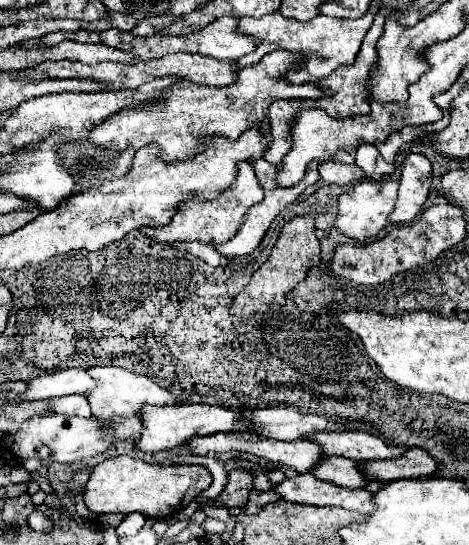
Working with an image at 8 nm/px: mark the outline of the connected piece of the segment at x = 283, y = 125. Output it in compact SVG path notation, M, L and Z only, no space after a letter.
M279 99L271 103L269 107L269 125L271 125L271 135L273 143L265 151L265 159L273 165L279 165L283 157L287 155L287 149L291 149L291 121L295 121L295 113L301 109L309 109L313 99Z

